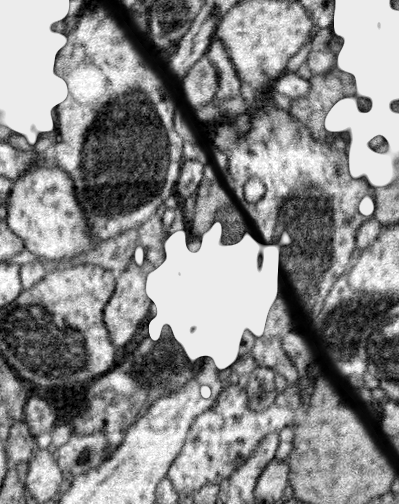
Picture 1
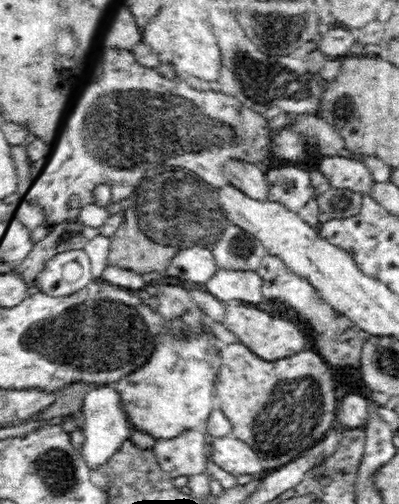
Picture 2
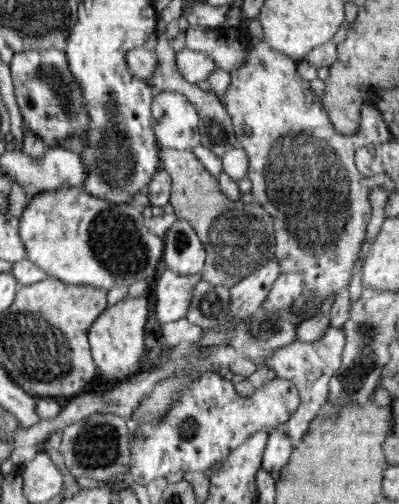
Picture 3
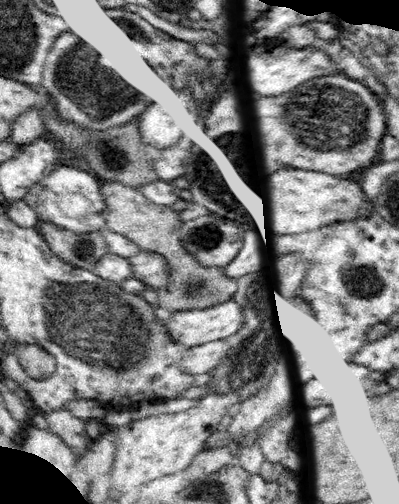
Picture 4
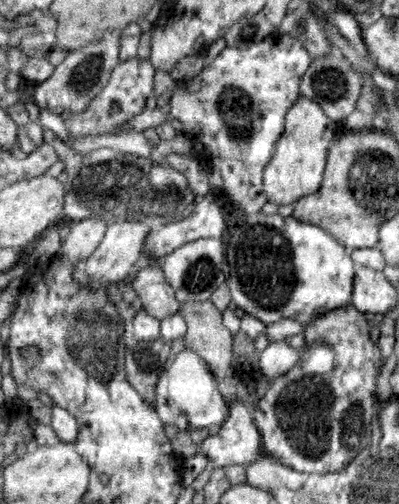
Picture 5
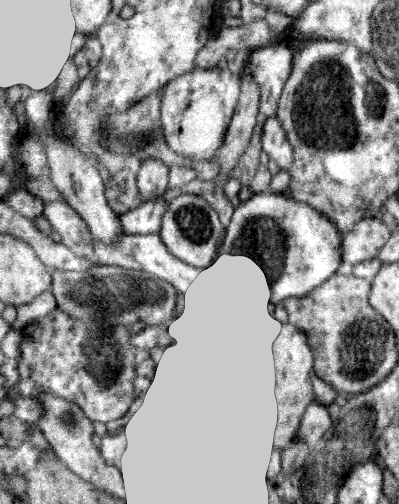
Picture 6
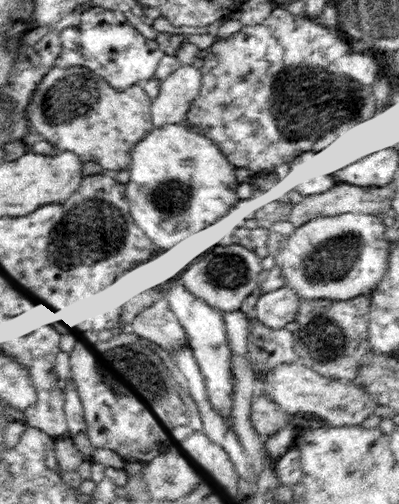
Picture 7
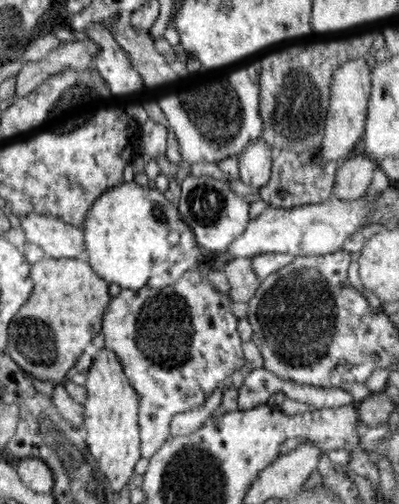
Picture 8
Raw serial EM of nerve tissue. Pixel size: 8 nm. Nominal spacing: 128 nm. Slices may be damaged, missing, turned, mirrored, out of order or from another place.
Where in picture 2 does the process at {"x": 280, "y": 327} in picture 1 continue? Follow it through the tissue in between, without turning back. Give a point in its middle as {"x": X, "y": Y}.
{"x": 253, "y": 182}

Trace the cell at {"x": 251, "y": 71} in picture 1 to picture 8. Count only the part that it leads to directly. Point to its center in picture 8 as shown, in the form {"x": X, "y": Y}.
{"x": 354, "y": 6}

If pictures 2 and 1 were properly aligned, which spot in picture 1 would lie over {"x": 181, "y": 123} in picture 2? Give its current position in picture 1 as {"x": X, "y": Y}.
{"x": 304, "y": 261}

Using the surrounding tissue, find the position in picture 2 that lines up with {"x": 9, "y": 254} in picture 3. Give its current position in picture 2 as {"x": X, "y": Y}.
{"x": 195, "y": 440}

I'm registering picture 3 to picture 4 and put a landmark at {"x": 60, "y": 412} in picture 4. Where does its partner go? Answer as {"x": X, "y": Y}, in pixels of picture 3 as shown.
{"x": 392, "y": 161}

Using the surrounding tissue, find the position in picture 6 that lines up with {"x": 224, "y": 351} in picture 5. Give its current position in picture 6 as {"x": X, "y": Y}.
{"x": 236, "y": 157}

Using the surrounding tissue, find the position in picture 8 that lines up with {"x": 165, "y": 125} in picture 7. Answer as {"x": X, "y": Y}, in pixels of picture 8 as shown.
{"x": 69, "y": 245}

